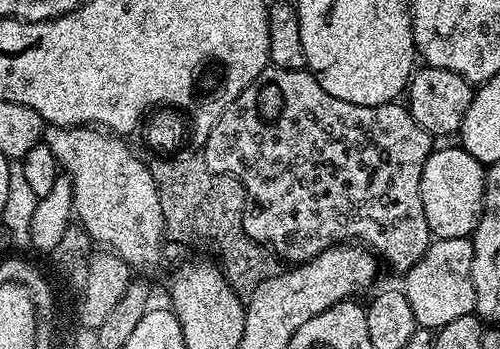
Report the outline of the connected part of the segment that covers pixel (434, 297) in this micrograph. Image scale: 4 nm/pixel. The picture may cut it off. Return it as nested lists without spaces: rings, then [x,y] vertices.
[[[435,238],[427,249],[427,255],[405,275],[405,293],[409,300],[409,308],[413,308],[415,325],[432,332],[440,326],[449,324],[449,320],[457,320],[457,316],[472,313],[475,308],[475,289],[473,288],[473,244],[471,238]]]

